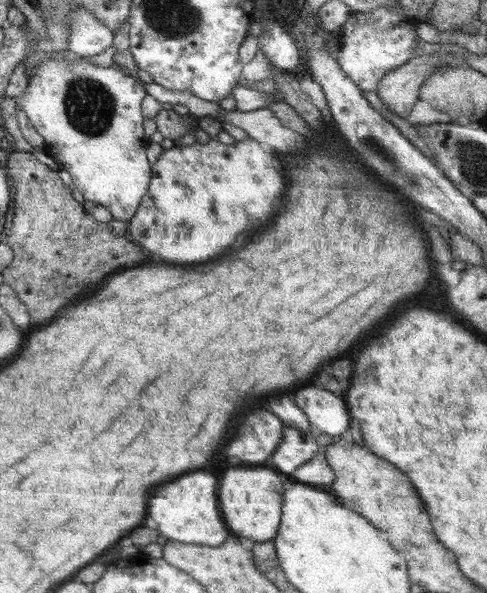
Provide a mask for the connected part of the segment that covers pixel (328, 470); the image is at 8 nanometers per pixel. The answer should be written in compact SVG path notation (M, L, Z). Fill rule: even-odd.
M319 445L319 453L305 465L301 465L297 471L291 474L291 477L304 485L332 492L337 475L330 462L327 461L326 447L327 445Z

